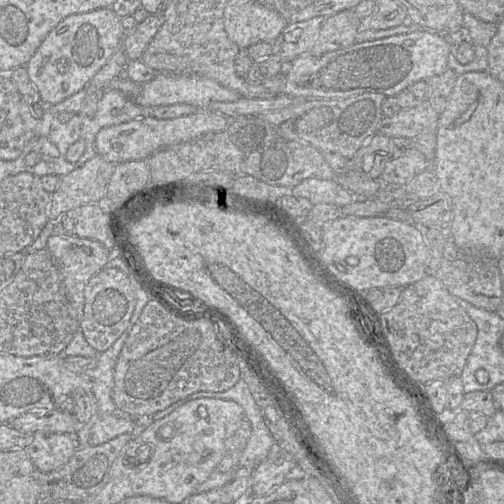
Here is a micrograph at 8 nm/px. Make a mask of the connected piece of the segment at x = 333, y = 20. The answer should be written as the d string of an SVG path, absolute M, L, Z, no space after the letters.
M354 9L340 11L324 19L320 35L310 50L315 57L356 43L360 21Z

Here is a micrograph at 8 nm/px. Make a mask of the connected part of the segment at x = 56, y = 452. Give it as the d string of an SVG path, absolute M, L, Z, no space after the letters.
M35 432L26 451L42 472L52 472L65 465L79 444L74 435L59 432Z

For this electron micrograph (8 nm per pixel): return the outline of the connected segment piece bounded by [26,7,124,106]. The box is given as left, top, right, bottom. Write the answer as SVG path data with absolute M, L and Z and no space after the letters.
M111 7L76 13L60 21L26 64L42 101L57 104L85 88L123 41L121 18Z

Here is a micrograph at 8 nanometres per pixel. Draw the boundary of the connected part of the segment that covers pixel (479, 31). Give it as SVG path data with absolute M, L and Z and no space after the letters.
M464 12L463 22L464 26L469 30L472 37L472 45L474 46L475 57L473 61L464 66L464 70L467 71L455 73L457 75L461 75L466 72L489 71L488 46L497 32L497 24L483 22L468 12Z

